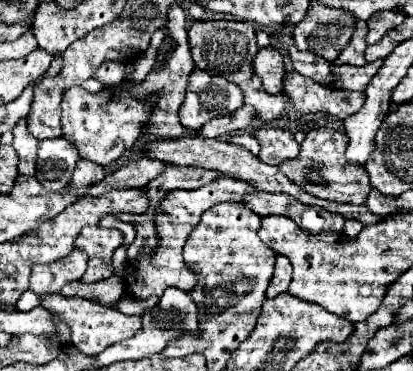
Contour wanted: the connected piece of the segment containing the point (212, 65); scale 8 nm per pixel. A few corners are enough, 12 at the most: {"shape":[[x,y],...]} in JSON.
{"shape":[[193,22],[197,68],[237,84],[259,118],[275,120],[285,94],[271,96],[253,74],[255,26]]}

